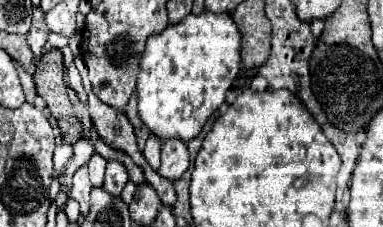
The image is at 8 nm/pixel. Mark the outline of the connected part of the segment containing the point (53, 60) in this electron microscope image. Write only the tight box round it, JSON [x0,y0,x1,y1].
[33,48,81,144]

